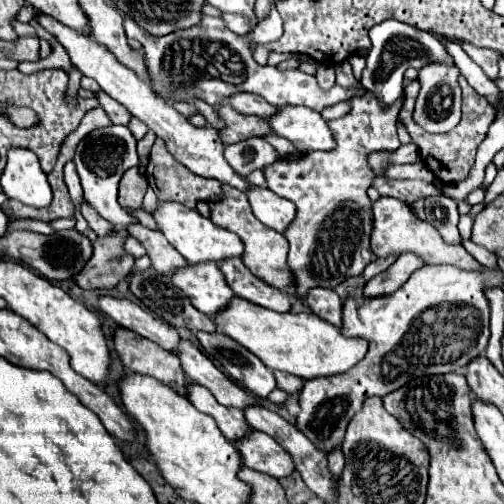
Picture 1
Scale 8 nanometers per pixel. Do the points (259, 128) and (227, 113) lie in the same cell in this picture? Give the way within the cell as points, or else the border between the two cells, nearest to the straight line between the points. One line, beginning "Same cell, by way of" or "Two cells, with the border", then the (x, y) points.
Same cell, by way of (243, 124)

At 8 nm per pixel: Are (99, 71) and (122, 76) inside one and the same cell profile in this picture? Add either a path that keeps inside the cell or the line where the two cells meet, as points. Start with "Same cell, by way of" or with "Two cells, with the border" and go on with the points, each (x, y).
Same cell, by way of (110, 77)

